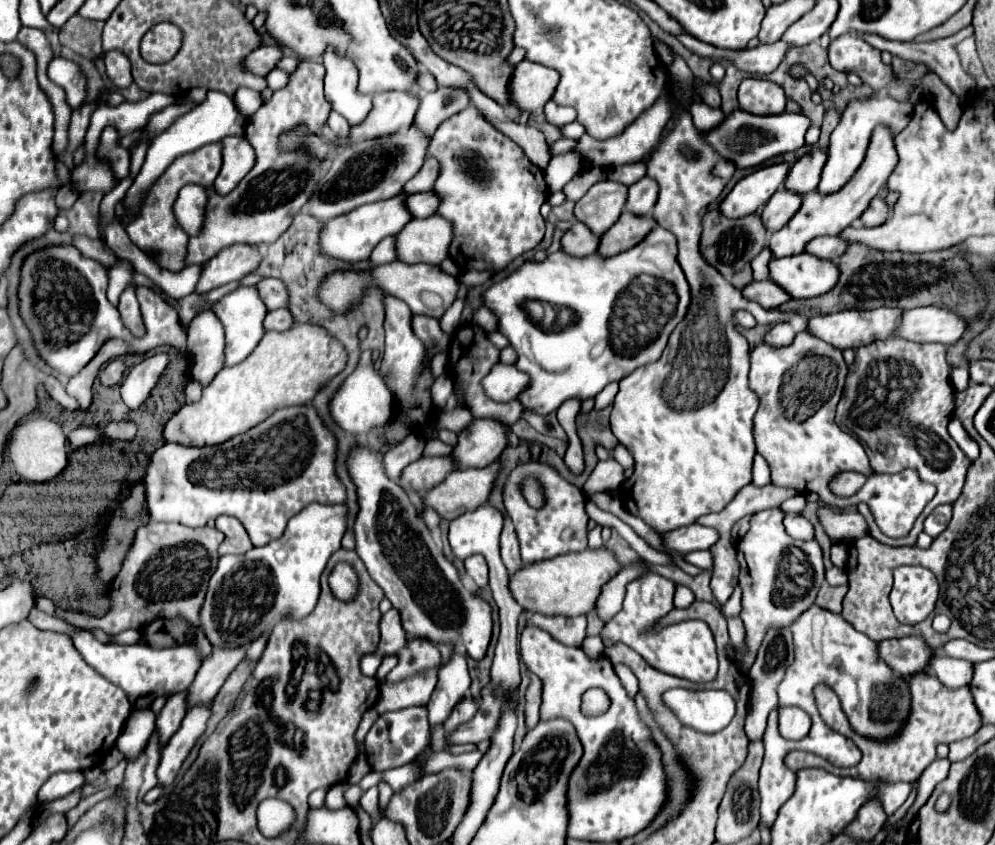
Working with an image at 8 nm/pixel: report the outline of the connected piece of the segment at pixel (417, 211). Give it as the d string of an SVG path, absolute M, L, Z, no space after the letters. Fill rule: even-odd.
M423 192L423 194L409 194L407 196L407 208L411 208L411 214L415 218L427 218L433 216L439 208L441 198L435 192Z

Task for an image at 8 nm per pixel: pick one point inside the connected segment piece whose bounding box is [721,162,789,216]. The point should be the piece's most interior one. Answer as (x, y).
(753, 191)

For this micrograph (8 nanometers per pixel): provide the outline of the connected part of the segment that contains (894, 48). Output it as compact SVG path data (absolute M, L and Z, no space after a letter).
M969 25L957 32L957 34L953 34L953 36L941 38L941 40L935 40L935 42L917 42L917 40L911 40L911 42L897 42L897 40L887 40L887 38L883 38L883 36L867 34L867 32L863 32L863 34L859 34L859 36L861 36L865 42L869 42L871 46L875 46L877 50L887 50L887 52L891 52L893 56L899 56L899 58L903 58L903 60L913 60L913 62L919 62L919 64L929 66L957 96L967 96L969 92L975 90L975 80L961 68L959 54L957 54L957 50L955 50L955 46L957 46L957 42L961 42L961 40L972 35L973 32L973 26Z

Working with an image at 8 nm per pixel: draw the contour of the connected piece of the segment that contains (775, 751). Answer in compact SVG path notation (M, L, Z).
M771 712L769 716L769 722L767 722L767 730L765 730L765 736L763 736L763 744L765 744L765 760L763 760L763 766L759 771L759 794L760 794L760 822L771 826L775 822L775 816L779 812L779 808L793 796L795 792L795 772L789 770L785 766L785 756L793 750L799 750L801 748L801 740L799 742L793 742L793 740L785 740L781 738L779 730L777 730L777 712Z

